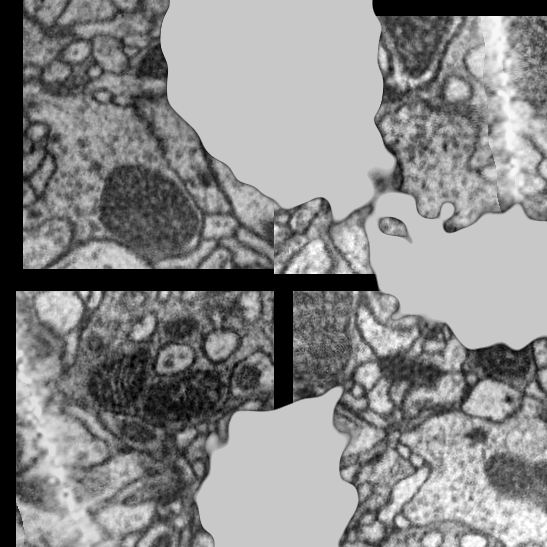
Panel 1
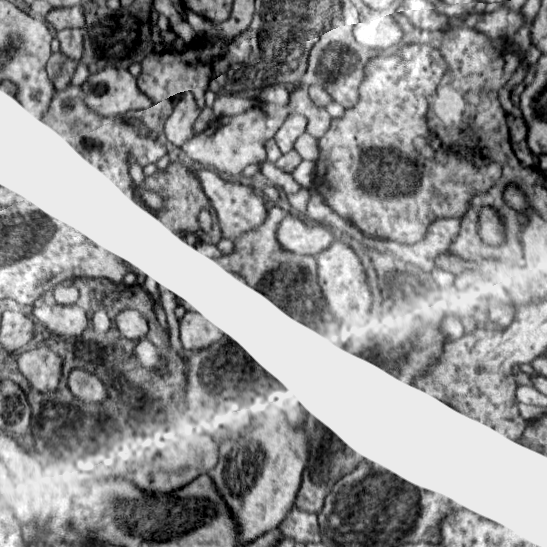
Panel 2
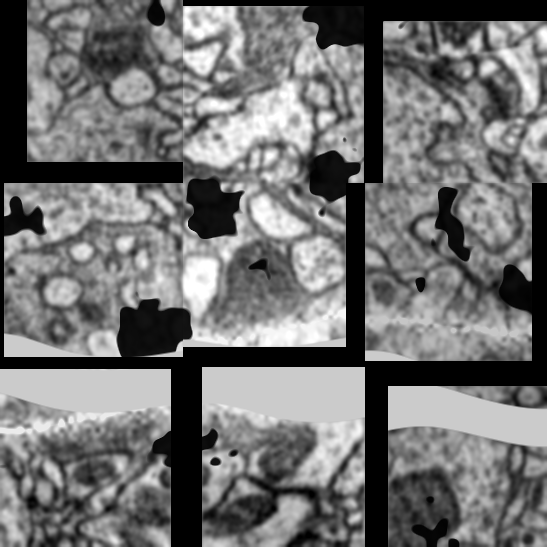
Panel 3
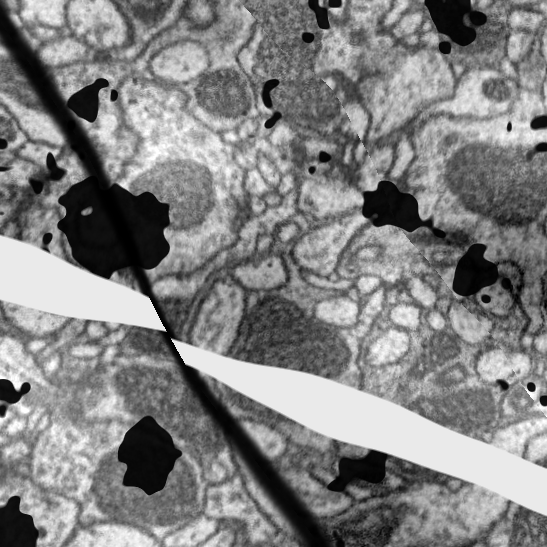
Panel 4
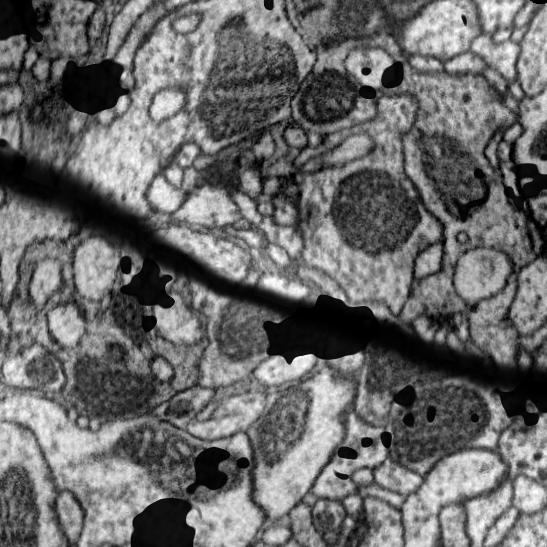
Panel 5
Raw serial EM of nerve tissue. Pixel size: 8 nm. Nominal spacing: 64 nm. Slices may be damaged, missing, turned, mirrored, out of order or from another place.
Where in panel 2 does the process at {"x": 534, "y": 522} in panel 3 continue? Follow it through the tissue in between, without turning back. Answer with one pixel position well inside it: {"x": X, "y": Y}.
{"x": 466, "y": 403}

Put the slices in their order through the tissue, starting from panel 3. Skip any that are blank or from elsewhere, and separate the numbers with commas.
3, 1, 2, 4, 5

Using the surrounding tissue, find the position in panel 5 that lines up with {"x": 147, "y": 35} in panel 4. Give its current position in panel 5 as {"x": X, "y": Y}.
{"x": 401, "y": 38}

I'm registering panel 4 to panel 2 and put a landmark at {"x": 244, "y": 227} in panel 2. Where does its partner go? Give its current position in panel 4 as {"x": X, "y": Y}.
{"x": 312, "y": 263}

